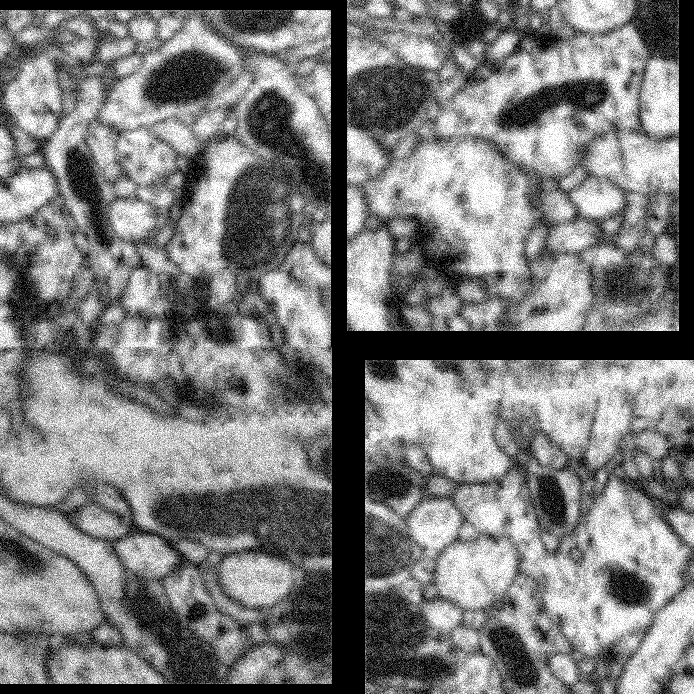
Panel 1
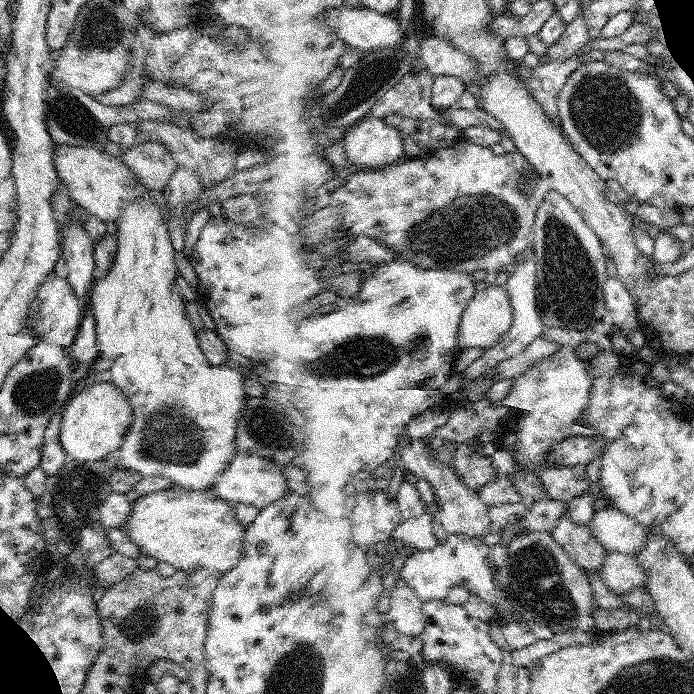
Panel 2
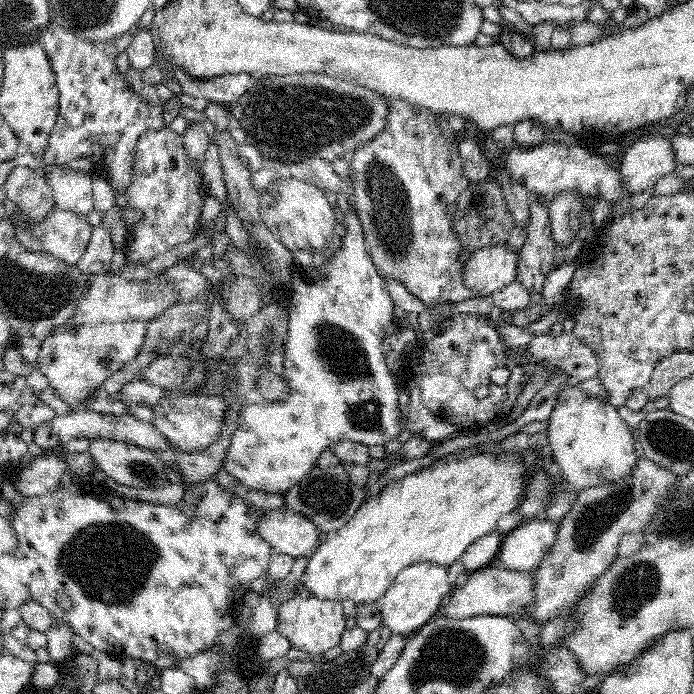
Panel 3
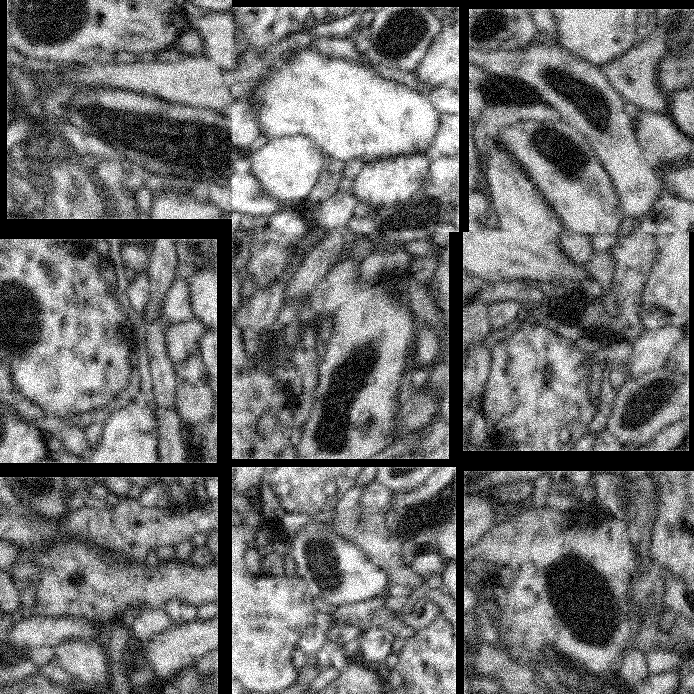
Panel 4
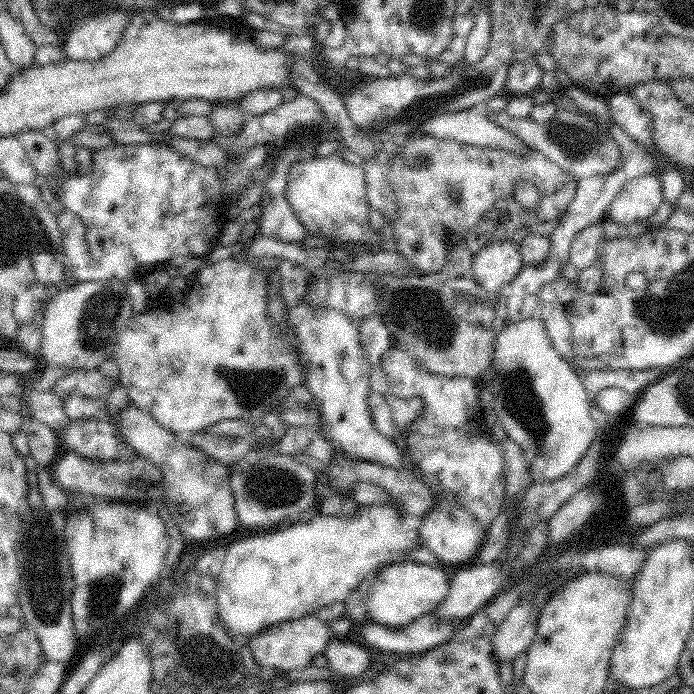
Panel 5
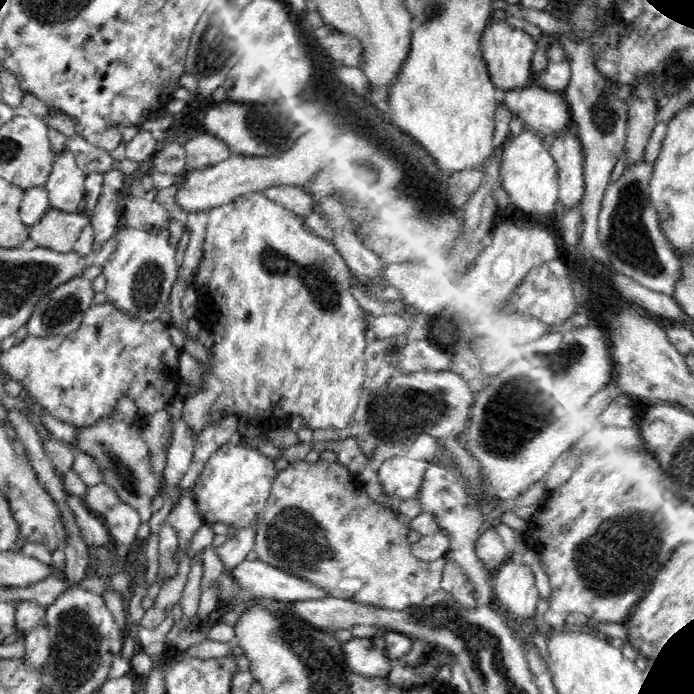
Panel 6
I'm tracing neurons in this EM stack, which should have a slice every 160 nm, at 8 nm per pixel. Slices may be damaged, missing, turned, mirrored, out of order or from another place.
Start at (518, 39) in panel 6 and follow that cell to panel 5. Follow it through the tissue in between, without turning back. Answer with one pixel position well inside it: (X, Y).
(286, 646)

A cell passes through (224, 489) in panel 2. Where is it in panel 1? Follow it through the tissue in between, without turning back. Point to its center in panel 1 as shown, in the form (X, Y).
(438, 522)

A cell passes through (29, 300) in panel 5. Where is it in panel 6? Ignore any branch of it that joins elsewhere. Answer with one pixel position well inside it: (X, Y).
(103, 218)

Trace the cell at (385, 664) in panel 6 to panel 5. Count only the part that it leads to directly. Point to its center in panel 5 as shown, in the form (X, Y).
(522, 78)

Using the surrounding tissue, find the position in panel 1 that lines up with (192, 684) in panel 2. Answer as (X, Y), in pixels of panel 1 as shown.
(576, 664)

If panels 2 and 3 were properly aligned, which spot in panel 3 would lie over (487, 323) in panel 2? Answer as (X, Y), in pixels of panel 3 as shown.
(303, 223)

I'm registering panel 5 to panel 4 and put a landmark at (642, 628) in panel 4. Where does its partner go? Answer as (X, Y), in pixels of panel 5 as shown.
(40, 624)

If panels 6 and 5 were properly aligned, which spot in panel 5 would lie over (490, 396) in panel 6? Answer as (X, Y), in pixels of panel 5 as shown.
(479, 379)

